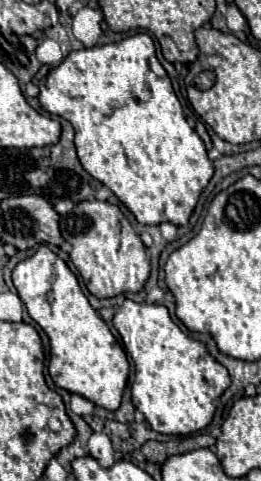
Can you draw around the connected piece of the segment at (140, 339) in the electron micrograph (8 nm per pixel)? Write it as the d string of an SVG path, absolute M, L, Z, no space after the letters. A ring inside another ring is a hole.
M124 300L114 314L114 328L122 336L124 350L134 360L136 378L132 384L132 404L146 416L146 422L156 432L172 436L188 436L192 432L206 428L216 412L216 400L230 386L228 370L210 356L206 344L184 334L170 318L168 308L162 304L146 304L146 302L138 304L134 300Z

